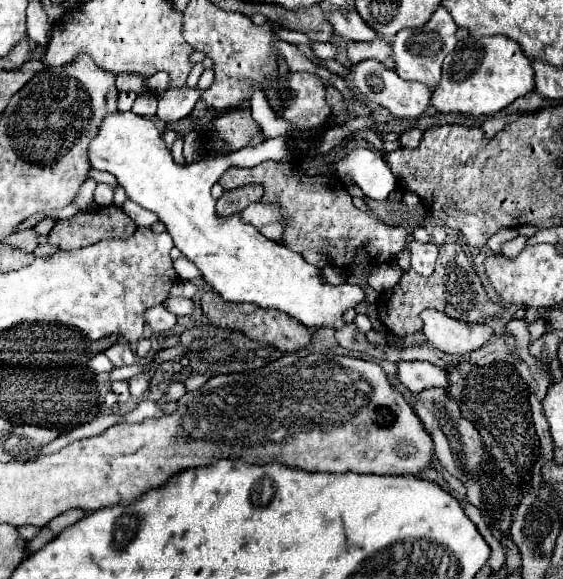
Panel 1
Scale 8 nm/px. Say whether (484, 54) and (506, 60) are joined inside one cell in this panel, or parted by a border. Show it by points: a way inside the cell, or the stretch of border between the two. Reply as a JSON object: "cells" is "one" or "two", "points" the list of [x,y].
{"cells":"one","points":[[495,62]]}

